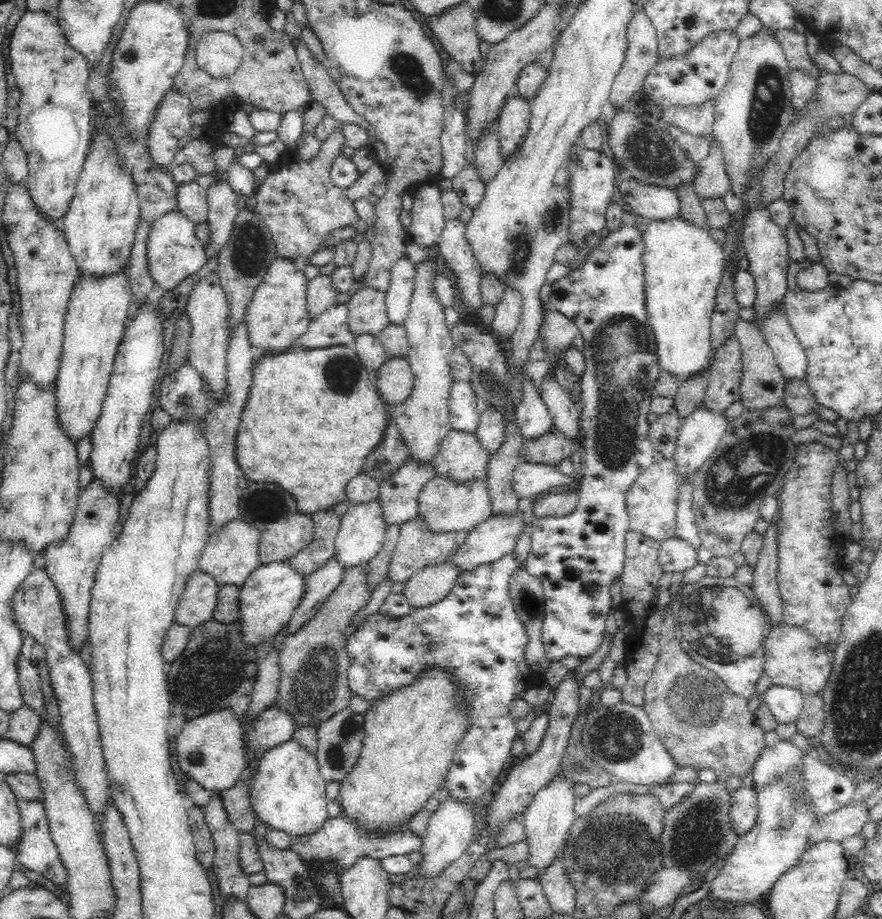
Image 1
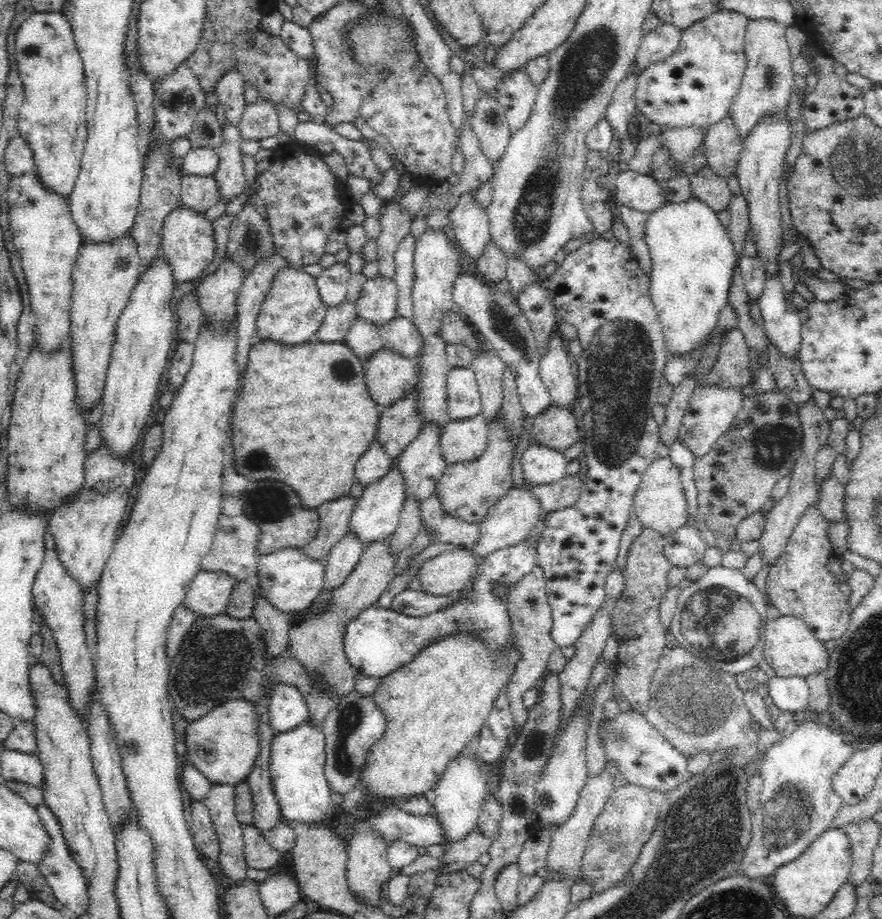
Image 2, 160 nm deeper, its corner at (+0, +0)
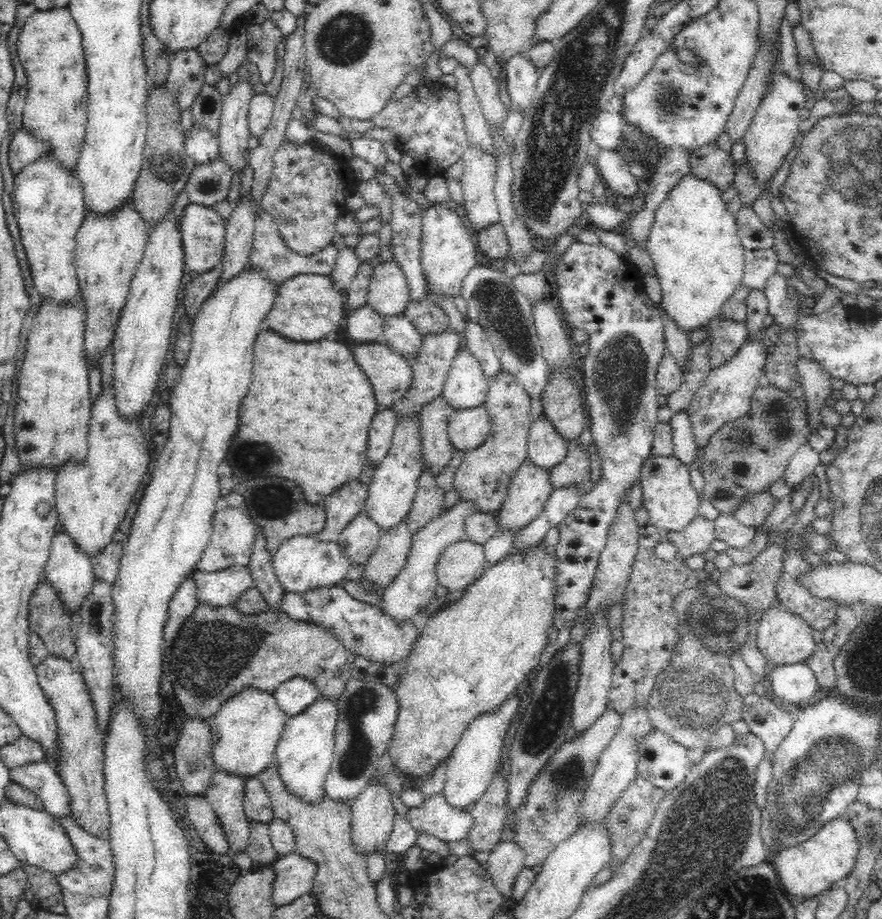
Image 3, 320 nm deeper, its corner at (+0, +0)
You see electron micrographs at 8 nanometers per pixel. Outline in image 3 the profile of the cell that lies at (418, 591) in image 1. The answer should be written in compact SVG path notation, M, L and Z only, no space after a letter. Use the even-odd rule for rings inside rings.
M464 539L450 544L440 555L436 567L437 579L451 595L457 595L471 585L486 566L484 546Z

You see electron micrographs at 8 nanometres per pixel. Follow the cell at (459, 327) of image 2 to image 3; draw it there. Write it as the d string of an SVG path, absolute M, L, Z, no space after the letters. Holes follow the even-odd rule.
M430 297L422 301L411 301L402 314L423 337L442 333L449 328L449 320L446 313L438 306L435 306Z

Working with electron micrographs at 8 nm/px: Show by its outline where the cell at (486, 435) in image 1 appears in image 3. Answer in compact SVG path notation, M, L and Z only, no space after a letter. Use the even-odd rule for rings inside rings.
M468 320L465 324L465 338L468 348L481 362L487 378L490 379L492 376L496 376L496 372L500 372L501 362L497 357L494 346L490 343L490 337L486 335L484 329L476 322Z

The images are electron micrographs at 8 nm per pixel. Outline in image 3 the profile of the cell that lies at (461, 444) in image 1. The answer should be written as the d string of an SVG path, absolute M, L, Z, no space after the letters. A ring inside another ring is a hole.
M484 405L456 409L448 421L448 436L455 450L478 448L491 431L491 416Z

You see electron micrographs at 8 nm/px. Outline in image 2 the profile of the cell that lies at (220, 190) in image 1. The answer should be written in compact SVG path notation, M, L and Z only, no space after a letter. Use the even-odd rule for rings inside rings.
M226 122L221 128L222 144L215 148L218 155L218 168L213 177L217 182L221 198L231 201L245 192L247 186L244 175L244 153L241 149L243 136L237 124Z

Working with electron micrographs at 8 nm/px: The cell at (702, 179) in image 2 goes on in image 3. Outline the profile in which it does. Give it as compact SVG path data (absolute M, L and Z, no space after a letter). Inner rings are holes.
M713 141L690 153L691 173L715 184L723 191L735 178L736 164L732 152L722 149Z

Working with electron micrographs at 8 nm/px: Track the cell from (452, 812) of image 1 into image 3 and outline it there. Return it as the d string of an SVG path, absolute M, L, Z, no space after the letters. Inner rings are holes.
M510 696L498 708L488 713L478 714L468 728L464 730L458 745L453 749L449 757L448 771L446 772L446 783L444 796L450 805L460 808L471 808L485 794L486 788L493 780L497 768L500 766L501 752L509 729L510 721L517 714L519 698Z

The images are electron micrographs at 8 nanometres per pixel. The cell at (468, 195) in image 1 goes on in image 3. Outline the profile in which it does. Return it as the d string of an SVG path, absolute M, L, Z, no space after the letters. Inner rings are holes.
M458 62L458 66L452 69L451 73L458 81L455 90L459 94L459 105L462 109L469 144L475 144L486 152L493 152L489 124L475 95L470 76L471 69Z

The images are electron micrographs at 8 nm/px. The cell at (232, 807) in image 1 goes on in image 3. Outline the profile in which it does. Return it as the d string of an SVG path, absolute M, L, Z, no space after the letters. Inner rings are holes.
M250 777L246 782L246 795L244 795L244 809L250 821L270 823L275 819L274 808L270 795L262 783L255 777Z

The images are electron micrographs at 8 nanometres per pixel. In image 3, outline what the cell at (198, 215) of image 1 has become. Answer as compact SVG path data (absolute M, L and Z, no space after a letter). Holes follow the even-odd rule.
M216 156L208 164L196 164L186 185L190 202L212 206L226 199L230 192L232 176L233 168L221 156Z

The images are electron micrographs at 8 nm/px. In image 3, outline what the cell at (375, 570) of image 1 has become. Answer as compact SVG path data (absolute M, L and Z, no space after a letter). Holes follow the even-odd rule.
M425 466L418 490L415 494L412 508L407 514L407 525L411 532L418 532L425 524L428 524L434 516L438 516L444 510L445 493L436 482L435 474L431 468Z

